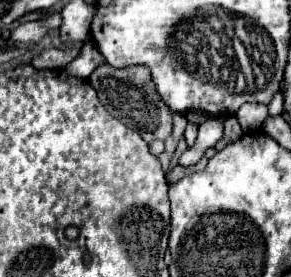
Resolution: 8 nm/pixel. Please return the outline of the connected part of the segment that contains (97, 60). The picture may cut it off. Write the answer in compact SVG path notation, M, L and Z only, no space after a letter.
M84 44L78 58L74 62L68 64L68 72L72 76L78 76L78 78L88 78L100 64L104 64L104 56L100 54L100 50L94 46L94 44Z

